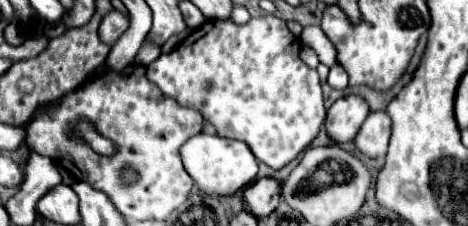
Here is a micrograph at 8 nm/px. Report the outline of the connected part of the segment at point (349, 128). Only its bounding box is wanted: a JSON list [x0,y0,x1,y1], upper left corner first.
[325,94,369,144]

